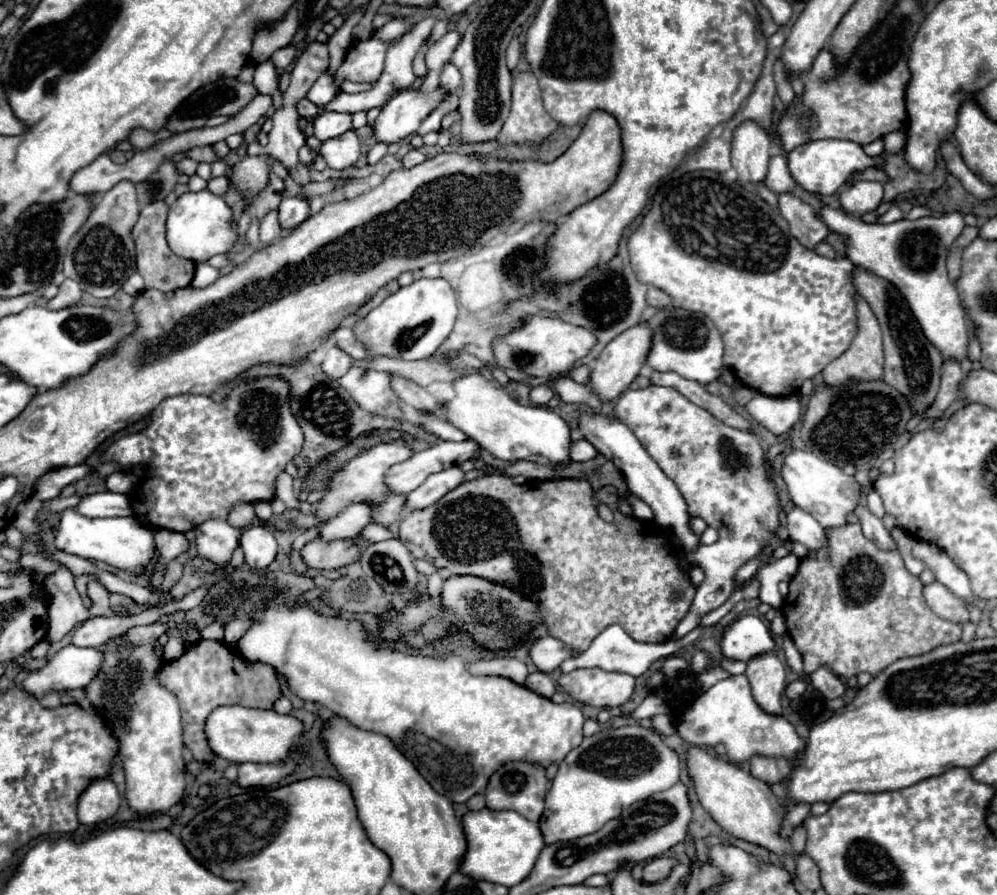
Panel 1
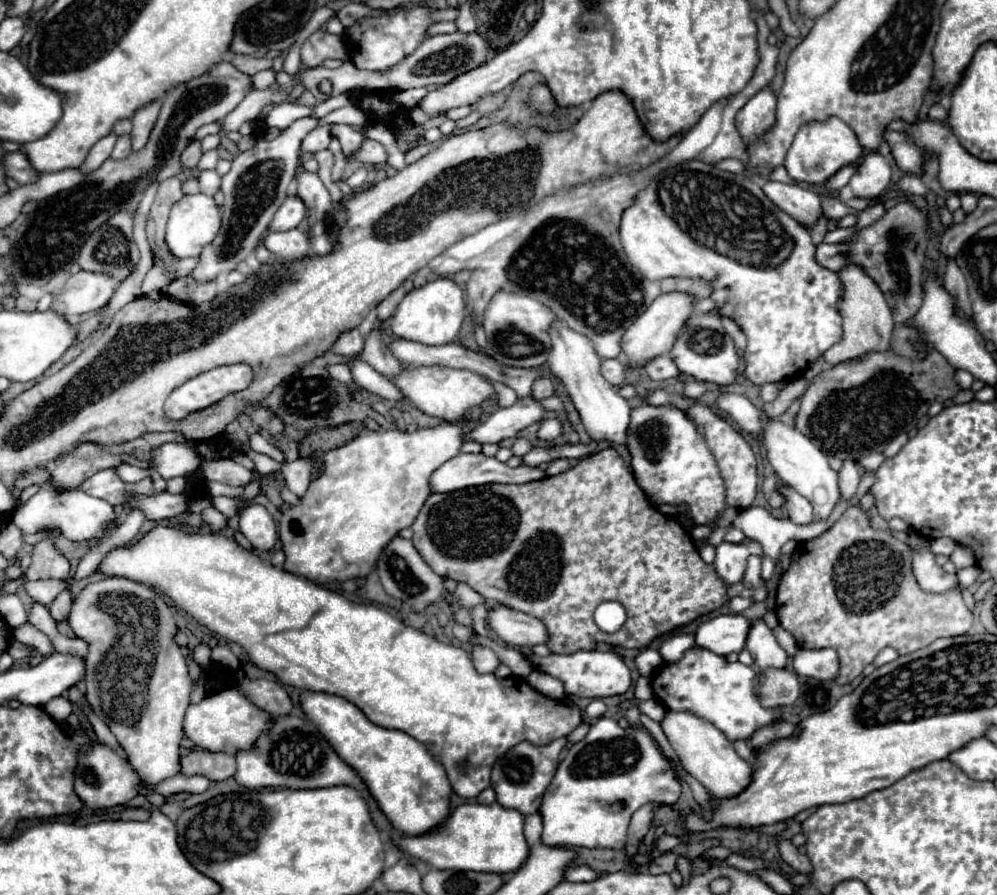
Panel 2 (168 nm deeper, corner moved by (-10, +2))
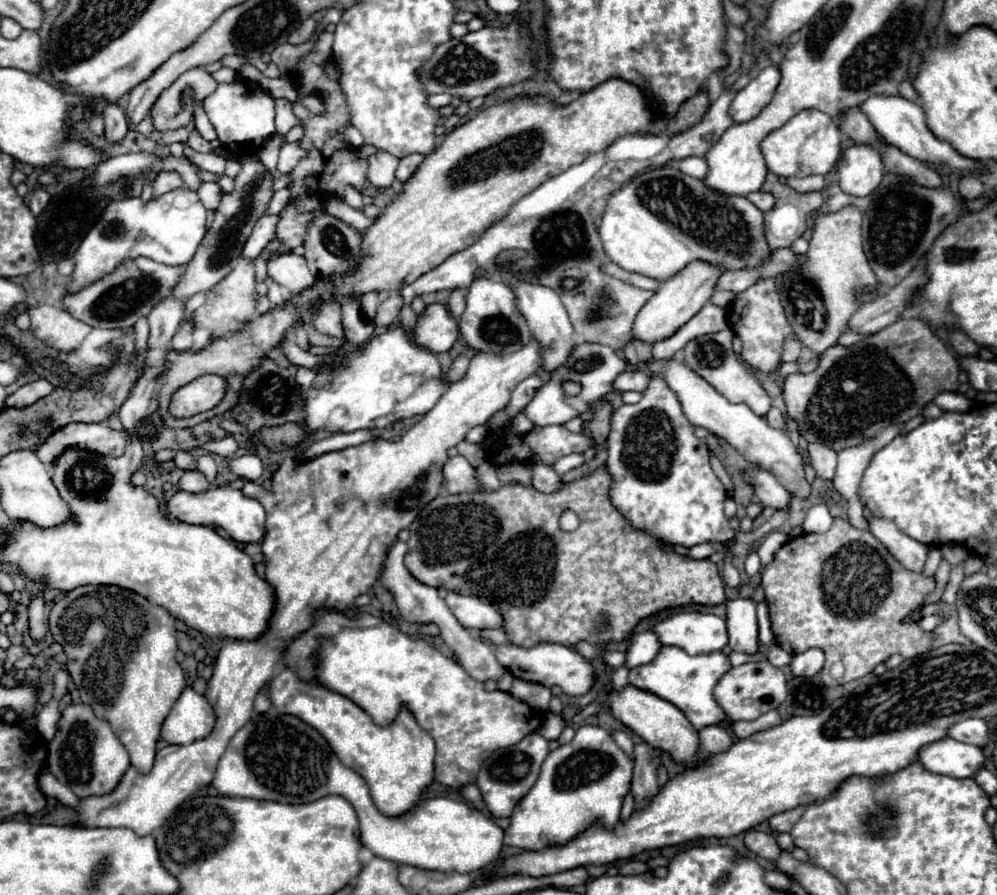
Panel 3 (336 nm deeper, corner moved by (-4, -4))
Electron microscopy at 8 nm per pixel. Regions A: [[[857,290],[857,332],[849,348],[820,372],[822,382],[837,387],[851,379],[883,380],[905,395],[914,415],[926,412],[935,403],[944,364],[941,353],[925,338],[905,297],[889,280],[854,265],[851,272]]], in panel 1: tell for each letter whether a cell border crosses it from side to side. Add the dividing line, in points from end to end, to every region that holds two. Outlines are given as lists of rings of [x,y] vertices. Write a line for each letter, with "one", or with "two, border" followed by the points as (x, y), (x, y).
A: two, border (857, 293), (872, 310), (880, 328), (883, 353), (882, 379)

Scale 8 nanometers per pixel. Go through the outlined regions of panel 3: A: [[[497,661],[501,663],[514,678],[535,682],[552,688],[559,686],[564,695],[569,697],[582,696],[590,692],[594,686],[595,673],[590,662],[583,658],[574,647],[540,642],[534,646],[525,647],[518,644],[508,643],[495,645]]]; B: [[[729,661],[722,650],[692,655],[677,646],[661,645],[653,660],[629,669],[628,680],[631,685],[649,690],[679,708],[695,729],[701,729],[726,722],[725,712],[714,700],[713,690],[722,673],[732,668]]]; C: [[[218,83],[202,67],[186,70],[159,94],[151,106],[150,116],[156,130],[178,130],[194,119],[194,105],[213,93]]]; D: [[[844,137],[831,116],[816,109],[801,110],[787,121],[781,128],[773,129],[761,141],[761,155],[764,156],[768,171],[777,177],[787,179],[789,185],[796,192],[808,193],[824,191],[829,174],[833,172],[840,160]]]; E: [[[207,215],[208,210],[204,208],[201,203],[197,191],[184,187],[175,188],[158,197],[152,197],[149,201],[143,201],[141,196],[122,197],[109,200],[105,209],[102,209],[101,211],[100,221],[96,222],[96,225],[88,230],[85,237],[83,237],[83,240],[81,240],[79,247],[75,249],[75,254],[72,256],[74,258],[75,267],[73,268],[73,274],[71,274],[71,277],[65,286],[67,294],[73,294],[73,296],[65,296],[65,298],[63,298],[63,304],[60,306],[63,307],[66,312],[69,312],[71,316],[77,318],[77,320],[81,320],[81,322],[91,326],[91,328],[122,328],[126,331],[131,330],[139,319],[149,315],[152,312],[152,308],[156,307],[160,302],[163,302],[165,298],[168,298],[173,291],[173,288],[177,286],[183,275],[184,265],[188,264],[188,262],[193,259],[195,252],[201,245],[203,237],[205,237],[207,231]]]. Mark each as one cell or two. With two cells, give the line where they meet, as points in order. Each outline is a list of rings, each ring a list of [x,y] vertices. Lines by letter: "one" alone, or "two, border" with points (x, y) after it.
A: one
B: one
C: one
D: two, border (826, 176), (823, 174), (789, 175), (786, 178)
E: two, border (183, 265), (168, 265), (143, 256), (126, 259), (106, 275), (73, 294)

